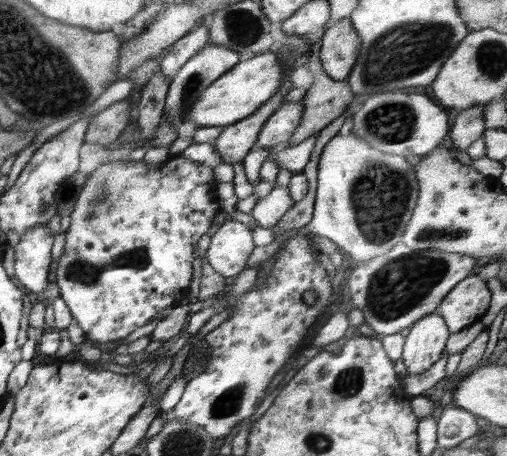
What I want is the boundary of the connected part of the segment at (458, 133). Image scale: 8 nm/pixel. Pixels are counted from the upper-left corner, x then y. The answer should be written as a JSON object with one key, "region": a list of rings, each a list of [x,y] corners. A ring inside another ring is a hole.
{"region":[[[476,104],[472,108],[455,113],[456,120],[451,130],[455,150],[464,152],[474,141],[483,136],[487,129],[483,119],[483,108],[487,104]]]}

